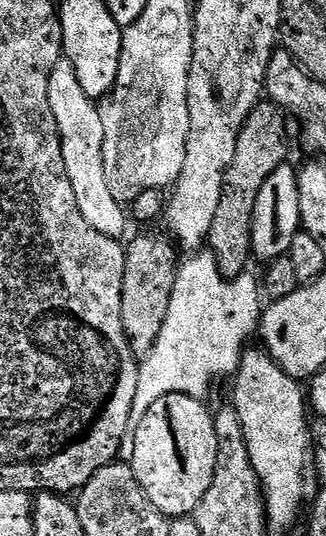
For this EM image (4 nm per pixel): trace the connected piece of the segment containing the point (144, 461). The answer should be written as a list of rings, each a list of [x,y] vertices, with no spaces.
[[[170,393],[166,397],[158,397],[158,401],[154,401],[154,405],[150,405],[146,417],[138,424],[138,429],[134,431],[134,457],[130,464],[132,472],[134,477],[138,477],[138,485],[142,485],[142,493],[146,493],[146,497],[150,497],[150,505],[154,505],[154,509],[167,515],[169,520],[182,519],[196,512],[198,501],[202,501],[202,497],[206,497],[206,489],[210,489],[210,485],[214,481],[216,462],[218,461],[218,433],[214,433],[214,415],[211,410],[208,412],[208,405],[205,400],[195,399],[182,393]]]

